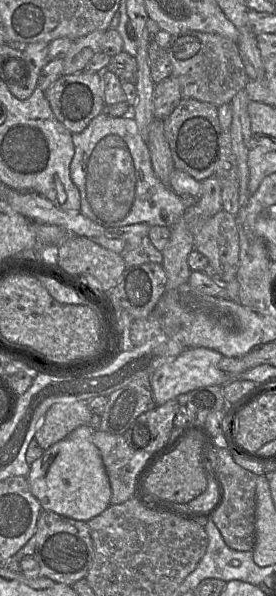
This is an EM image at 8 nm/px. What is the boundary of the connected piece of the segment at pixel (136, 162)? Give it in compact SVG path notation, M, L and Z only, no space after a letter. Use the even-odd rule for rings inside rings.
M97 115L80 133L72 135L74 156L70 177L80 193L80 212L105 228L139 223L172 227L186 207L181 197L154 174L150 152L133 117Z

